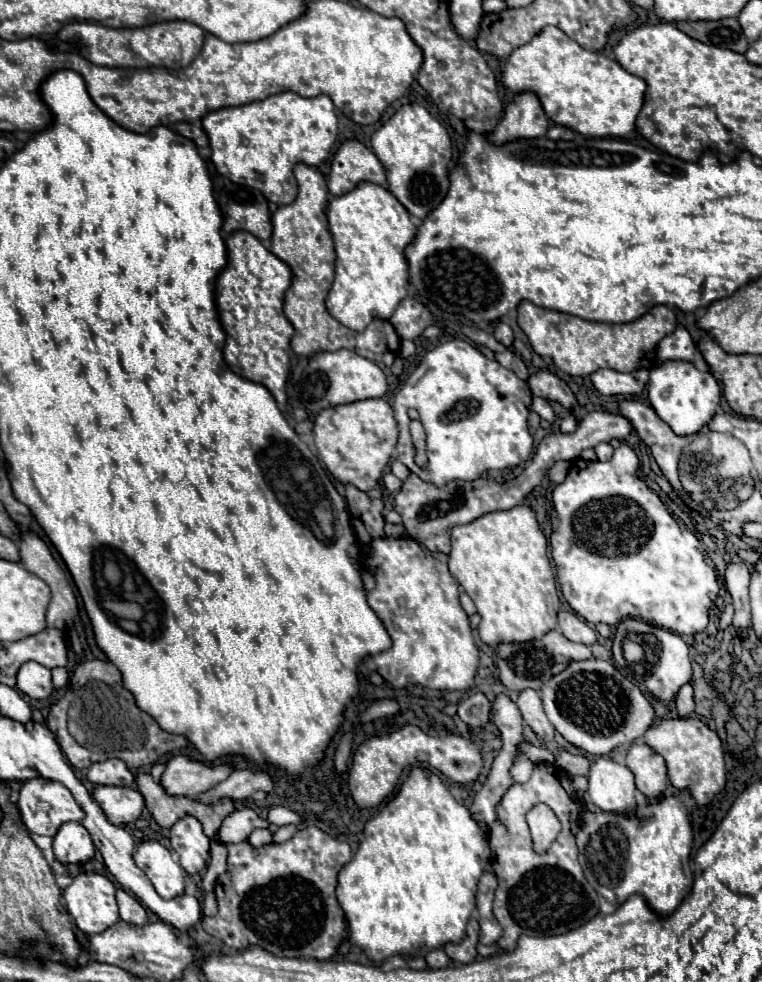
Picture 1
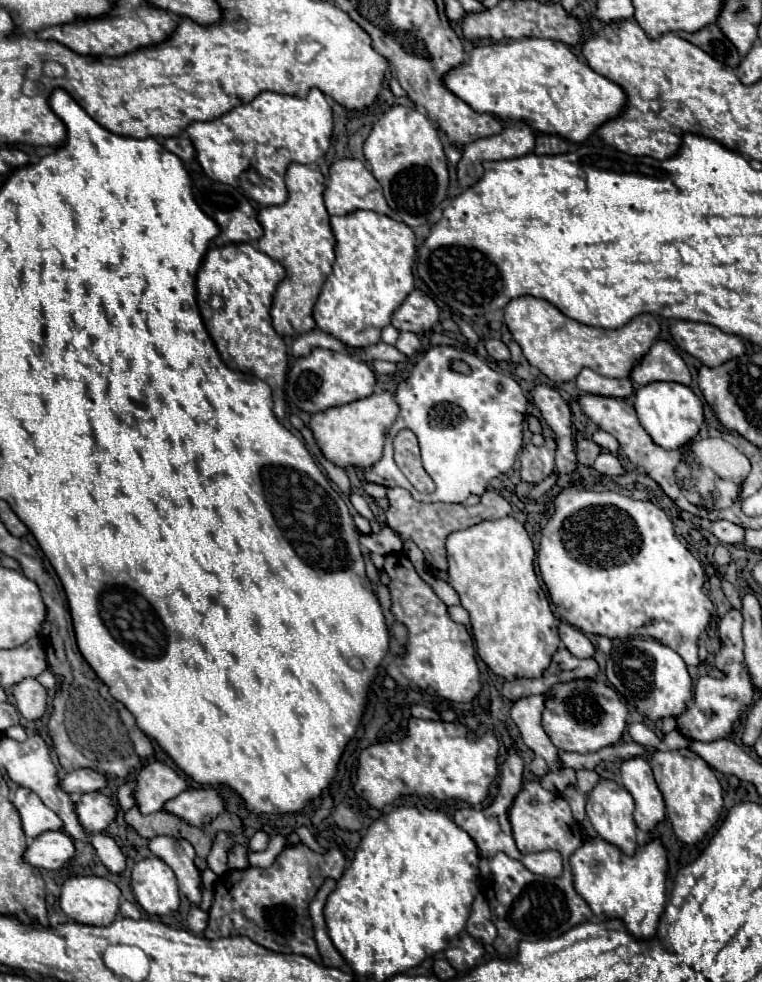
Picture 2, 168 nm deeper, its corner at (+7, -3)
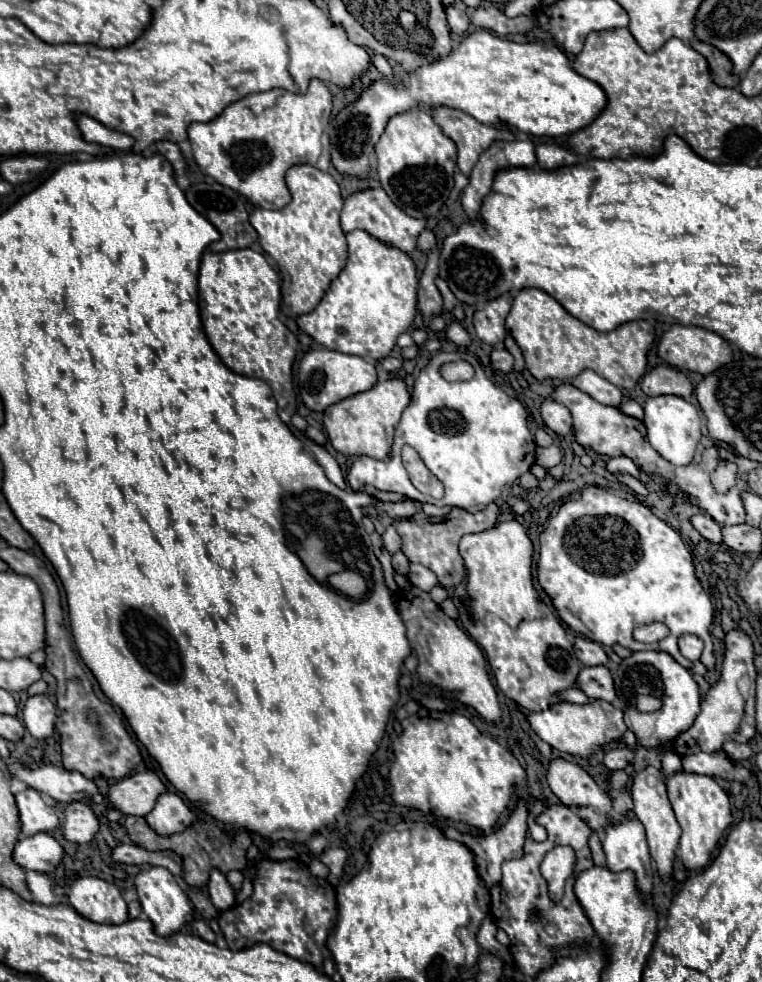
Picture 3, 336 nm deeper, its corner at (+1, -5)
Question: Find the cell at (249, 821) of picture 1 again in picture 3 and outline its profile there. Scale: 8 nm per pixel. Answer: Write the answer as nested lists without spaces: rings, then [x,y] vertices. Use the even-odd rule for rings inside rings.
[[[217,869],[211,871],[207,891],[209,891],[209,899],[211,899],[211,903],[215,905],[217,911],[231,909],[231,905],[235,903],[235,893],[233,893],[231,885],[227,883],[225,875],[221,871],[217,871]]]

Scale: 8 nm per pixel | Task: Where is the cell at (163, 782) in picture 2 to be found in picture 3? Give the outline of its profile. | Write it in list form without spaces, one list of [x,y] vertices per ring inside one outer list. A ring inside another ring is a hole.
[[[153,771],[135,773],[109,787],[107,807],[117,809],[123,815],[145,817],[161,793],[165,793],[165,785]]]

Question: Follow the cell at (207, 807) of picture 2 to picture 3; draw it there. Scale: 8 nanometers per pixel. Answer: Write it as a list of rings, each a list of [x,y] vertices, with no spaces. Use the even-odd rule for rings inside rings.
[[[163,793],[157,797],[157,807],[145,815],[147,825],[155,829],[159,835],[169,837],[173,833],[183,831],[189,823],[195,821],[193,811],[183,803],[183,799],[175,793]]]

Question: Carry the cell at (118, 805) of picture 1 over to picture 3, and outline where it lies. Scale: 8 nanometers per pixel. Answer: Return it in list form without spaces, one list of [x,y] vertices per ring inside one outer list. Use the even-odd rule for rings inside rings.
[[[73,801],[65,807],[65,821],[61,825],[61,837],[73,843],[89,843],[99,831],[99,819],[87,803]]]

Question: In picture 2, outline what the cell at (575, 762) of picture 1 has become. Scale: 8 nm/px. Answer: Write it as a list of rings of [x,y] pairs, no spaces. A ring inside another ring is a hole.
[[[587,769],[577,771],[577,785],[583,793],[589,793],[597,781],[599,781],[599,775],[595,771],[587,771]]]

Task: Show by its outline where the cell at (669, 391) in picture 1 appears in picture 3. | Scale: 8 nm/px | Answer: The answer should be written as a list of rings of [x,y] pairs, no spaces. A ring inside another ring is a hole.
[[[675,395],[649,397],[645,403],[643,423],[647,427],[647,435],[653,449],[663,459],[667,459],[673,465],[689,465],[695,459],[697,443],[701,439],[701,417],[699,411],[689,401]]]

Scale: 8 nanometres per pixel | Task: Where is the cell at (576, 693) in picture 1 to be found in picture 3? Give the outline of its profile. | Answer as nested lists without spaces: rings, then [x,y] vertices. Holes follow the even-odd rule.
[[[593,701],[587,705],[559,703],[559,705],[551,705],[547,711],[529,713],[527,721],[531,729],[553,749],[565,751],[571,755],[579,755],[579,757],[585,757],[597,751],[599,747],[619,739],[627,731],[627,725],[623,723],[623,713],[607,701]]]

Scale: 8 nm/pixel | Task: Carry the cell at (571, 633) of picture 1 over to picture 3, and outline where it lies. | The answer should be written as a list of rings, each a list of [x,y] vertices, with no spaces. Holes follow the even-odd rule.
[[[585,637],[575,639],[575,653],[585,667],[597,667],[597,665],[607,663],[607,655],[605,655],[603,647],[591,639],[585,639]]]

